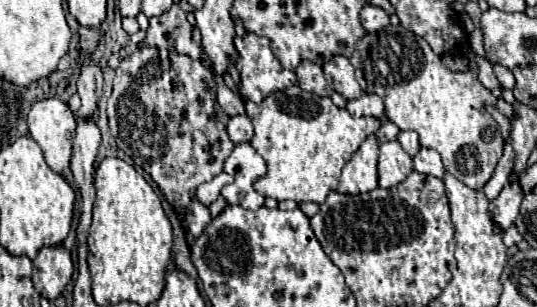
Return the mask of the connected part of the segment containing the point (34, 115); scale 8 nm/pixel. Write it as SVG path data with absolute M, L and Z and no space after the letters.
M57 97L37 101L27 117L29 135L41 147L47 165L55 173L63 173L69 169L73 133L77 127L75 115Z

